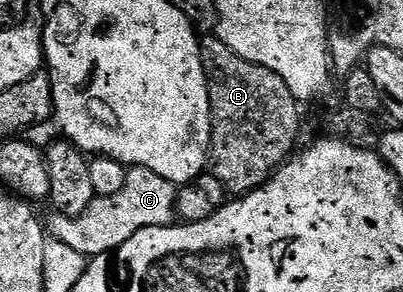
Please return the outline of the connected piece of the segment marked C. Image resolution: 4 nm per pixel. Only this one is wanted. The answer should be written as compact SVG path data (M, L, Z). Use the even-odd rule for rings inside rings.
M129 167L126 174L126 186L118 190L118 194L98 196L86 206L86 214L78 218L53 215L50 236L53 240L61 240L70 250L78 250L78 254L86 257L101 256L113 252L122 242L130 242L134 234L143 228L166 228L177 219L176 194L178 188L162 178L162 174L154 174L154 170Z

